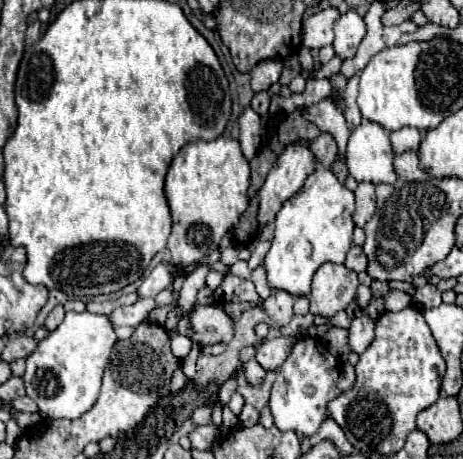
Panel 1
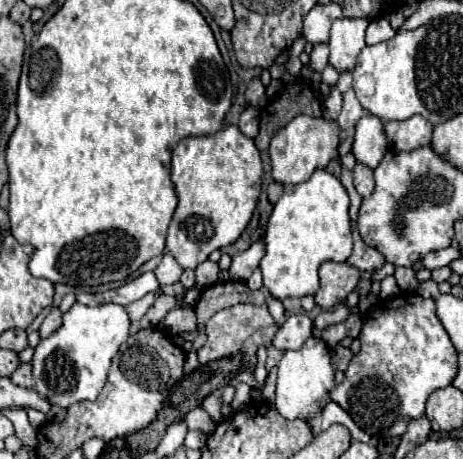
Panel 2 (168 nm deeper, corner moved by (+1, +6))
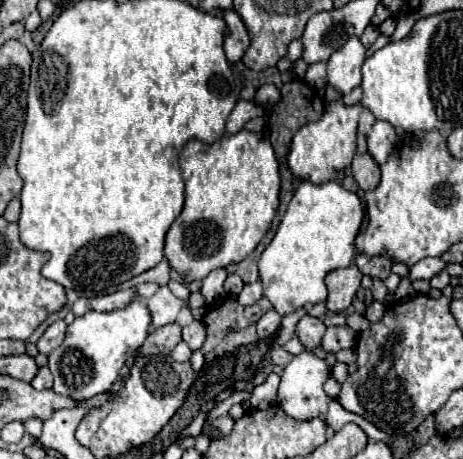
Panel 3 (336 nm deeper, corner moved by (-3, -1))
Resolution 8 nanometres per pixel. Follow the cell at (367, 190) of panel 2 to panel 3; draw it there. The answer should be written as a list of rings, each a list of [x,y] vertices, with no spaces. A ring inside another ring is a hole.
[[[357,154],[353,158],[353,178],[359,184],[361,190],[371,190],[377,188],[379,184],[379,166],[375,164],[375,160],[369,154]]]

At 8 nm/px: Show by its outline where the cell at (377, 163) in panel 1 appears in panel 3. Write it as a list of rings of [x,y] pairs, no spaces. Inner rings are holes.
[[[377,120],[373,124],[373,128],[369,130],[367,134],[367,148],[369,148],[369,154],[373,156],[373,160],[381,166],[387,162],[393,146],[397,142],[397,132],[391,124],[383,122],[383,120]]]

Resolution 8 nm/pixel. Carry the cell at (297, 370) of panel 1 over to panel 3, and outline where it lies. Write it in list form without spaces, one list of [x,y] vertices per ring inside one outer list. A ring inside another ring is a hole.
[[[303,350],[299,356],[293,356],[293,360],[285,366],[281,374],[279,384],[279,406],[295,420],[311,420],[315,416],[325,416],[329,406],[329,396],[325,394],[323,386],[327,378],[331,376],[331,368],[325,360],[317,358],[313,352]]]

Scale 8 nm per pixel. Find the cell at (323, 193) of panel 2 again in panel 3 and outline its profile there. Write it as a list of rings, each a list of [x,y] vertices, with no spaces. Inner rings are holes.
[[[311,182],[299,184],[271,244],[259,258],[259,278],[263,282],[263,296],[273,304],[273,308],[281,316],[307,304],[325,302],[327,288],[323,278],[327,272],[351,264],[355,256],[355,236],[361,228],[361,222],[363,222],[363,206],[359,196],[345,190],[339,182],[325,182],[321,186],[315,186]]]

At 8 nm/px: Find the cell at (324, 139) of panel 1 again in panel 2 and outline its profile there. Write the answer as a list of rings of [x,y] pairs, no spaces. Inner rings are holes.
[[[333,87],[331,93],[329,93],[329,97],[325,99],[323,115],[325,115],[327,119],[335,119],[335,117],[339,115],[341,107],[343,107],[343,95],[341,95],[341,91],[339,91],[337,87]]]

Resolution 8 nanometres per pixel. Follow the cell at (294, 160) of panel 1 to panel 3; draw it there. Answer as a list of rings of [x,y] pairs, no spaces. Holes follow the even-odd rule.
[[[341,100],[331,102],[331,108],[317,122],[309,122],[297,130],[289,144],[287,166],[291,174],[299,180],[307,180],[313,184],[323,184],[335,178],[337,172],[345,170],[355,156],[355,136],[357,136],[357,120],[363,106],[345,106]]]

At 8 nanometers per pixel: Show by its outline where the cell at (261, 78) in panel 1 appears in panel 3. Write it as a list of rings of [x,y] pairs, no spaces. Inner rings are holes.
[[[239,100],[237,106],[235,106],[235,110],[231,112],[231,116],[229,116],[229,120],[227,120],[227,132],[229,132],[229,134],[239,132],[249,120],[259,118],[259,116],[263,116],[263,114],[265,114],[263,106],[257,104],[255,100]]]

